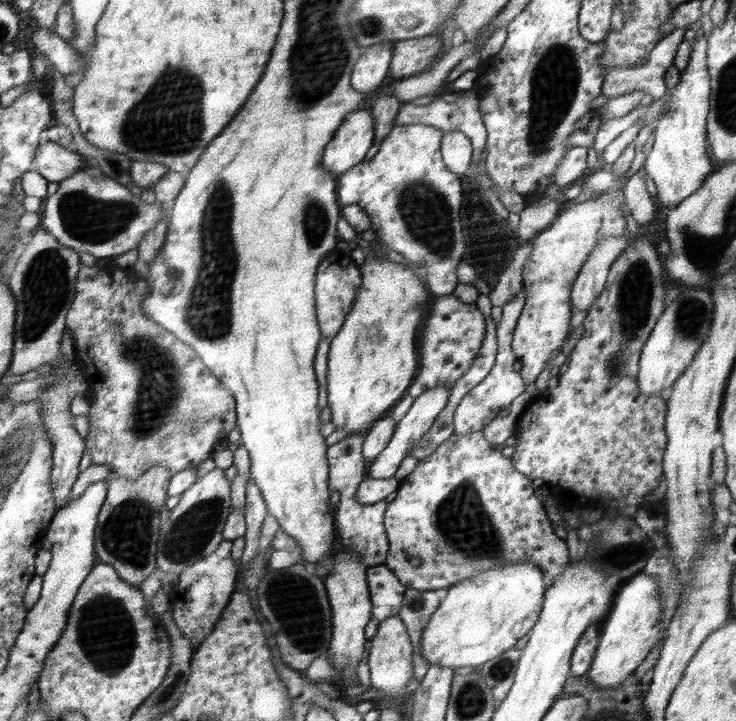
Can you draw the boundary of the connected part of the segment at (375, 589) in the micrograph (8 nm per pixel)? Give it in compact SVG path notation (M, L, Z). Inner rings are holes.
M384 564L369 569L367 578L375 618L381 621L398 616L408 587Z

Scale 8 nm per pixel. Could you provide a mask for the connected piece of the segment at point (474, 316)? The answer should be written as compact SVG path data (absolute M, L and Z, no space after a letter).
M452 294L437 297L432 306L432 314L426 318L421 330L420 370L416 374L414 384L408 389L410 396L418 398L427 390L437 386L447 386L452 389L456 380L468 372L470 364L480 352L480 346L486 334L484 314L476 308L478 303L464 304Z

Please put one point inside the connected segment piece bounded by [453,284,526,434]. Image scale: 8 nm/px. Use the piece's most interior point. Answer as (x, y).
(478, 407)

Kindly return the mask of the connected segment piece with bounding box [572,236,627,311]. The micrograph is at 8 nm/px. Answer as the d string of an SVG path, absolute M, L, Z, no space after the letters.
M603 236L597 240L597 248L585 262L572 286L572 304L576 311L588 311L598 301L610 267L626 248L624 236Z

